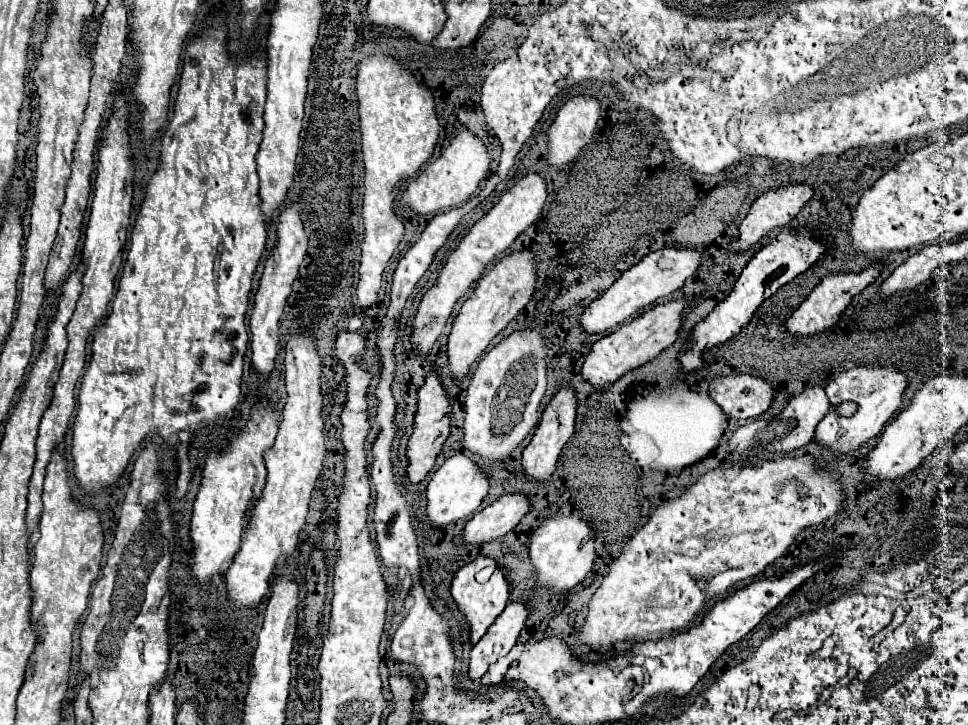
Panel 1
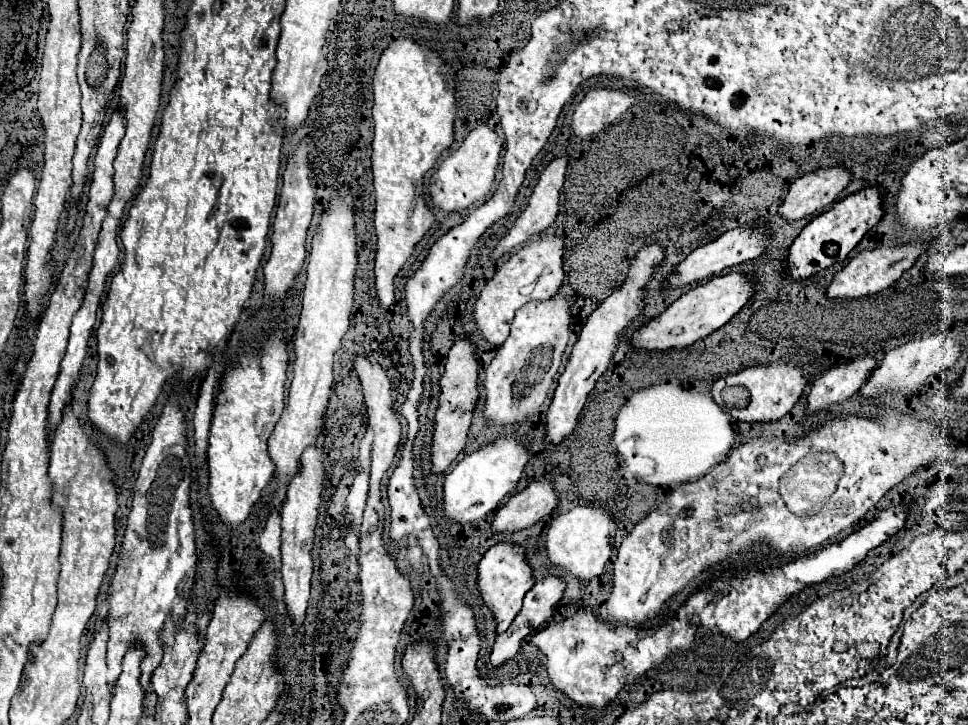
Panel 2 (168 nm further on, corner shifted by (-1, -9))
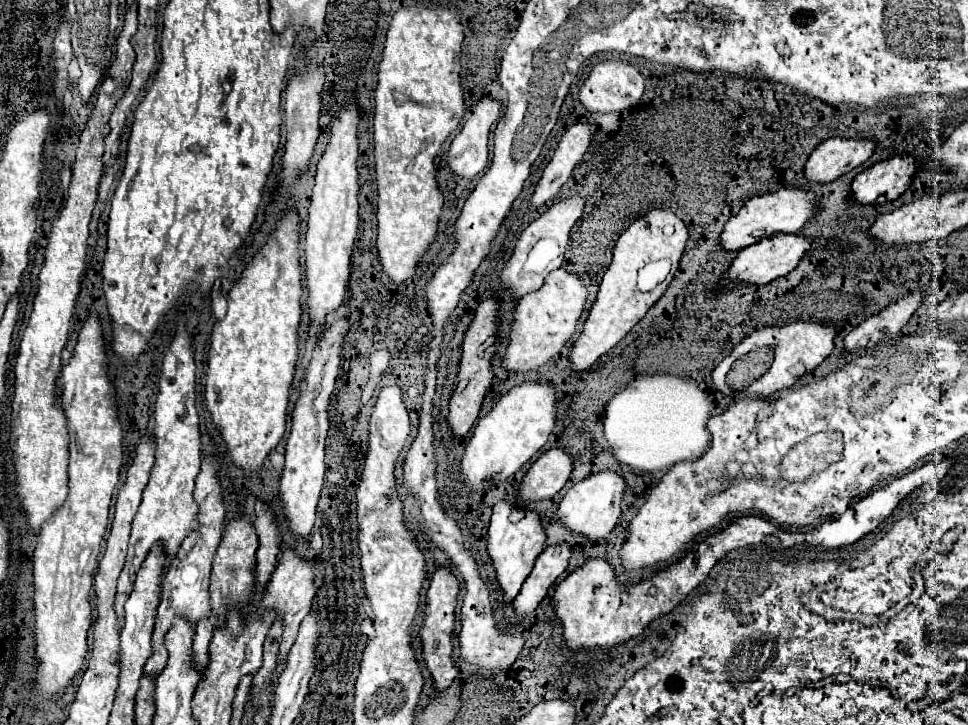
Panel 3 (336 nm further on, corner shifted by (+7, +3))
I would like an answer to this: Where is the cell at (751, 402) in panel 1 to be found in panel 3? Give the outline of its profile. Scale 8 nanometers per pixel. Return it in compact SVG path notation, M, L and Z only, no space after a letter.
M794 322L794 324L786 324L786 326L772 326L772 328L762 328L752 332L748 338L744 338L728 358L724 358L712 372L712 382L714 388L726 396L734 396L732 390L726 386L726 372L732 368L732 362L736 362L738 358L746 356L752 350L760 350L760 348L770 348L774 352L774 360L768 368L768 372L764 376L760 376L752 386L748 386L742 394L744 396L762 396L762 398L770 398L776 392L784 390L784 388L792 388L804 374L810 374L826 356L830 356L830 352L834 350L834 336L836 332L832 328L814 324L814 322Z

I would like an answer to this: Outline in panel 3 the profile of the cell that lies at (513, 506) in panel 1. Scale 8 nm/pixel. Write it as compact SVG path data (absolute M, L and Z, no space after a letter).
M564 450L544 452L526 472L522 482L516 486L516 498L524 502L536 502L552 498L568 482L572 472L572 458Z

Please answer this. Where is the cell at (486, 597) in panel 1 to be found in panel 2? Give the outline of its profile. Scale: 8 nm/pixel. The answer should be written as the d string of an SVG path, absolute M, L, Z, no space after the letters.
M498 542L484 554L484 558L478 564L478 584L480 584L480 594L484 596L488 608L496 616L498 634L502 634L514 622L518 610L522 608L522 598L534 586L534 582L536 578L530 562L526 560L526 550L522 546L512 542Z

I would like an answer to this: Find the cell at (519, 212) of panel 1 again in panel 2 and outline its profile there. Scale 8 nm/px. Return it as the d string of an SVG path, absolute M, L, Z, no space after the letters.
M570 154L556 158L556 160L552 160L552 162L546 166L546 170L544 170L542 176L540 176L540 182L536 184L536 188L534 188L534 192L532 192L532 196L530 196L530 202L528 202L526 210L516 218L516 222L514 222L514 226L508 230L508 234L498 240L498 244L496 244L494 252L492 252L492 258L500 258L504 252L510 252L510 250L514 250L514 248L526 244L534 234L542 234L542 232L556 220L558 208L560 208L560 190L562 190L562 184L564 184L564 176L566 176L566 166L568 166L568 162L570 162Z

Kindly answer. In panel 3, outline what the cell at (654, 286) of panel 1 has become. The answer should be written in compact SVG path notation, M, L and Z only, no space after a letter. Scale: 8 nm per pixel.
M784 186L778 192L754 196L722 228L720 248L722 250L728 250L728 252L734 252L734 250L738 252L738 250L750 246L750 244L756 244L762 238L770 238L770 236L774 236L778 232L784 232L784 234L796 232L812 216L814 216L814 194L808 192L808 190L802 190L802 188L786 188Z

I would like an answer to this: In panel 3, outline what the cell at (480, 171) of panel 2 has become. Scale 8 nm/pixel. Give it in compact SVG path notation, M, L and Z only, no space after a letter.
M482 100L472 108L472 114L468 116L468 120L464 122L462 130L452 140L450 150L448 150L448 168L456 176L470 180L486 168L486 164L488 164L488 136L490 136L492 124L496 124L498 120L500 120L500 102L496 102L496 100Z

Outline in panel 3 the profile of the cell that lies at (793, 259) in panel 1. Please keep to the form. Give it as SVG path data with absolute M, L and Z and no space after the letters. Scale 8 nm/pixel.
M894 156L878 162L872 168L860 172L852 180L850 200L852 204L886 204L910 186L916 174L916 160L912 156Z

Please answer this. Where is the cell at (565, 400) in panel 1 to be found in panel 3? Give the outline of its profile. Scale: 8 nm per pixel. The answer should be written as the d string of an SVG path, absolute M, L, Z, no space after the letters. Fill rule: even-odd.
M650 210L646 216L638 218L634 224L628 226L628 230L618 238L618 242L614 246L612 264L604 274L596 300L584 322L584 328L582 328L580 336L572 342L572 350L568 356L570 376L578 376L580 372L588 370L602 354L606 354L612 346L616 346L632 330L632 326L648 312L648 308L662 296L662 292L670 284L674 272L678 270L678 262L684 252L686 240L688 240L686 226L682 224L682 220L678 216L674 216L668 210ZM656 260L670 260L672 270L660 286L656 286L650 292L640 292L636 288L636 272L642 266L656 262Z

